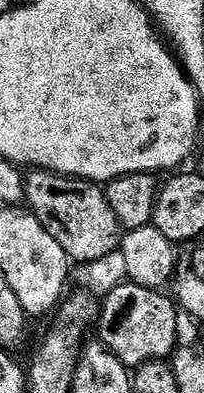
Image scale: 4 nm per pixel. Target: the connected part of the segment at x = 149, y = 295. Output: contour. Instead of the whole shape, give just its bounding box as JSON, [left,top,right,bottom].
[97,282,180,370]

